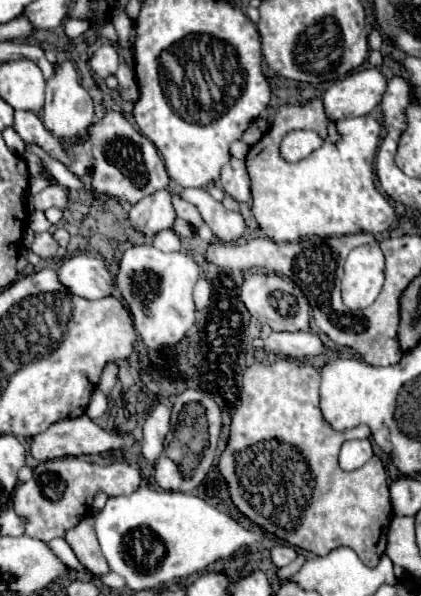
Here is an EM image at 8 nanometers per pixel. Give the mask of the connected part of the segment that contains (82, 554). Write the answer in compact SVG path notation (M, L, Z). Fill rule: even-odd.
M93 518L81 520L73 530L69 530L69 534L65 534L65 540L73 548L79 562L93 576L109 572L107 560L105 560L105 556L99 548L99 540L97 540L97 534L95 534L95 528L93 528Z

